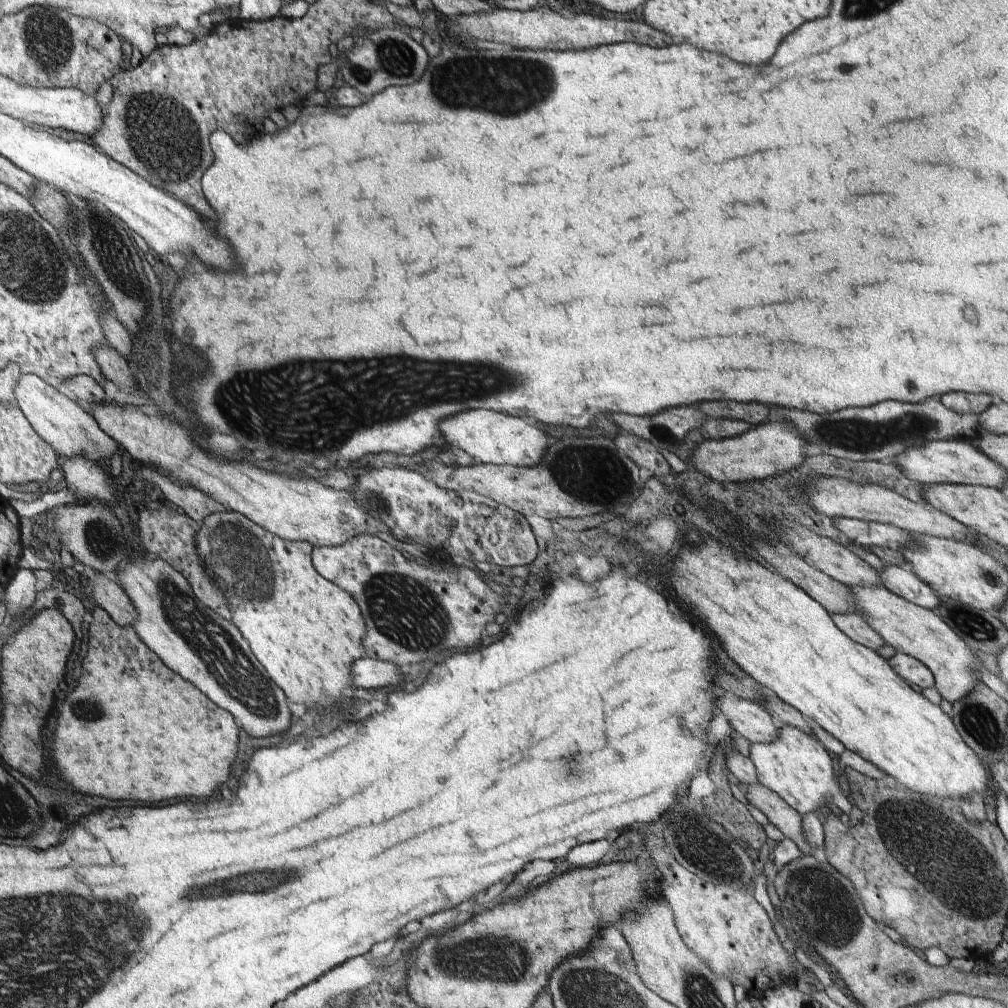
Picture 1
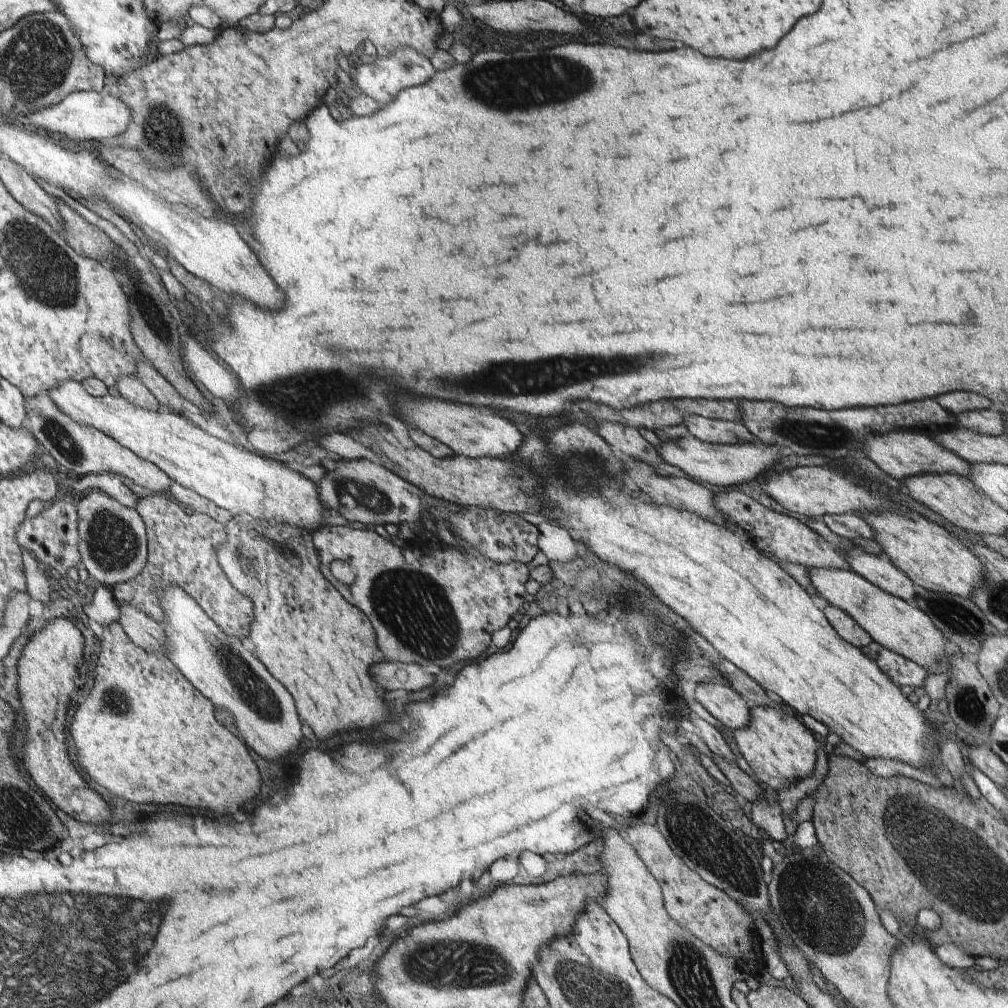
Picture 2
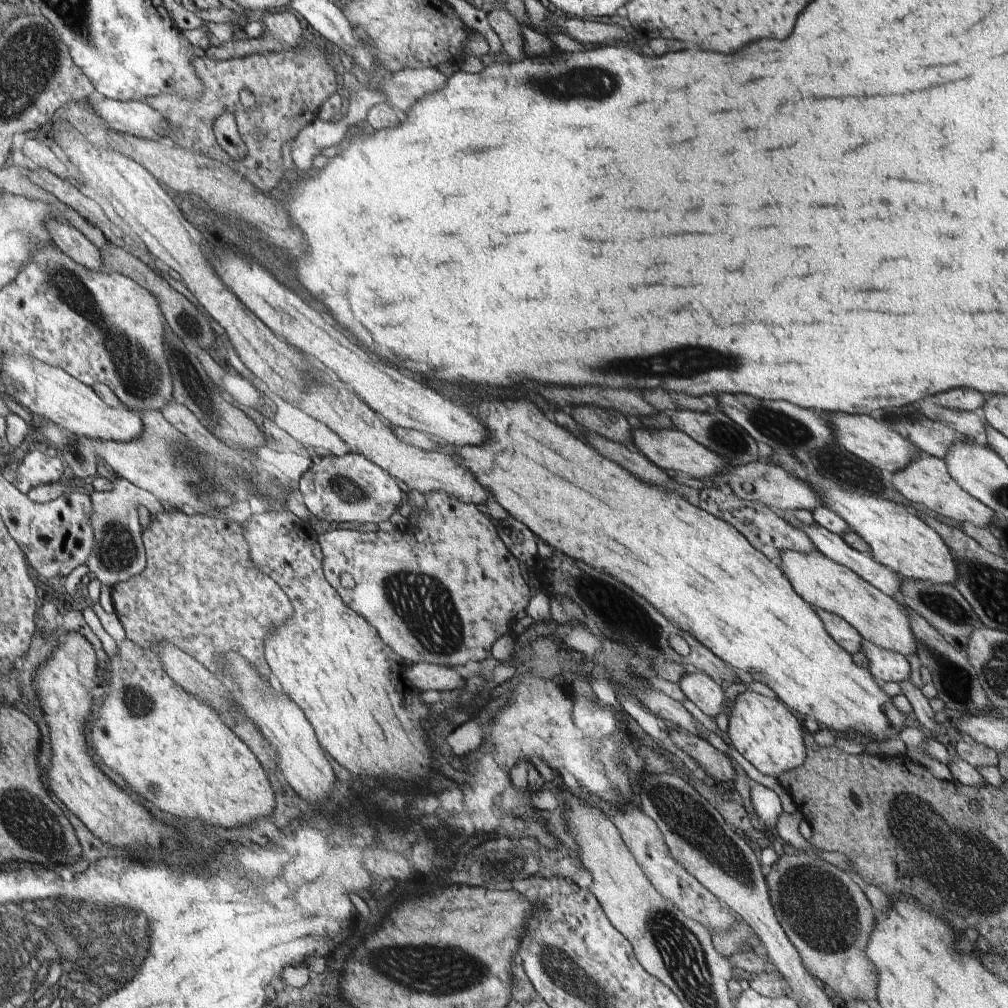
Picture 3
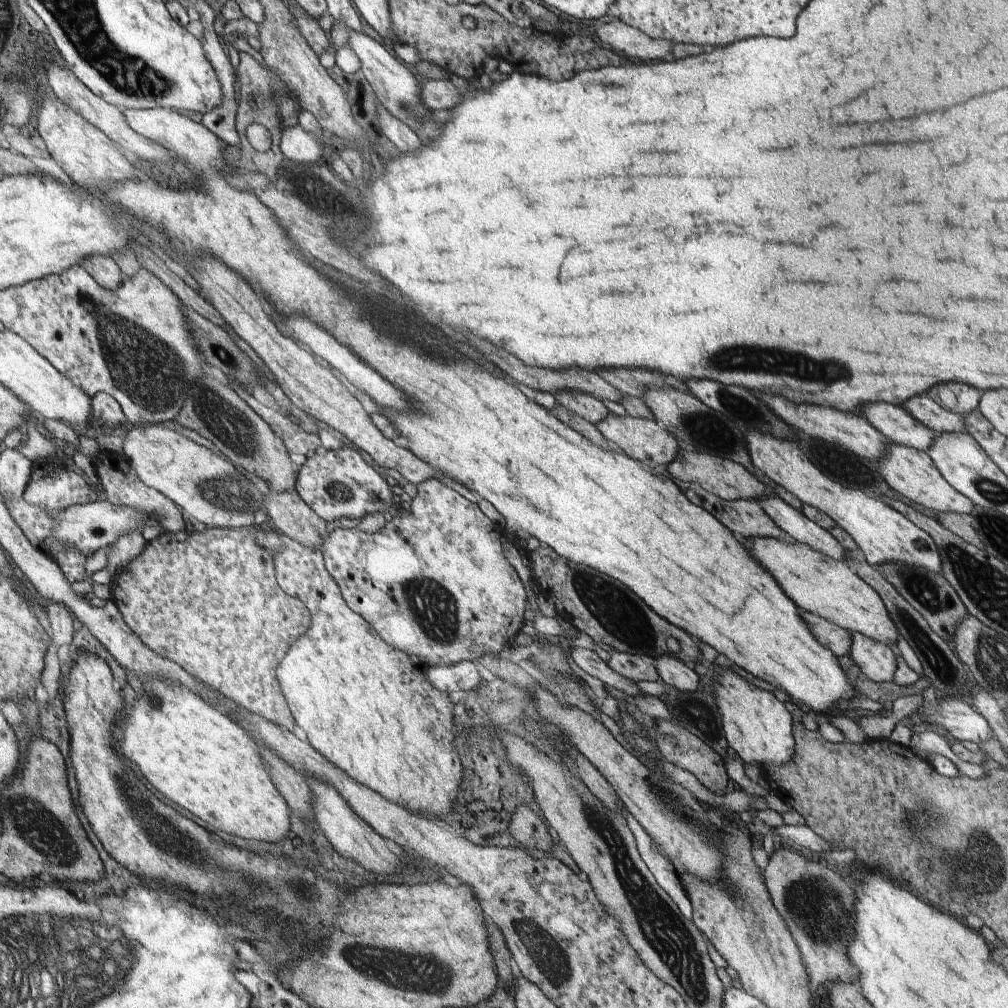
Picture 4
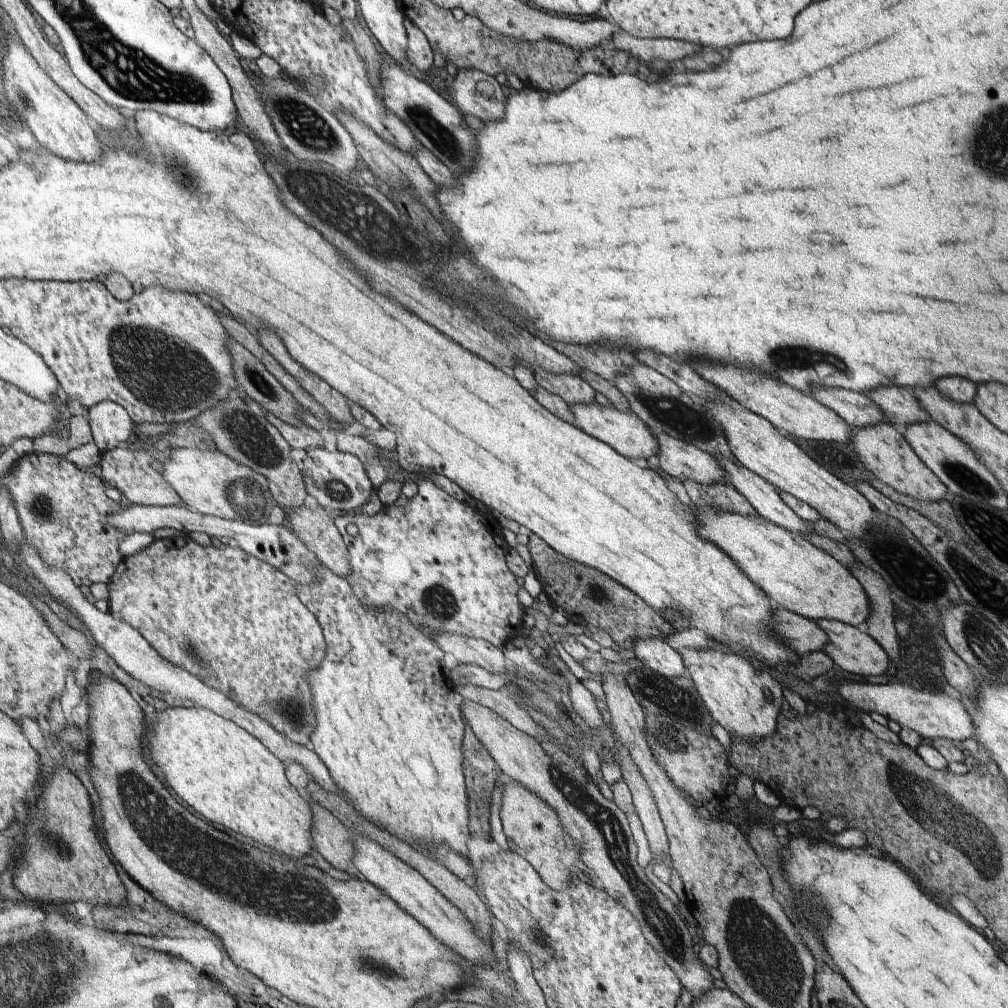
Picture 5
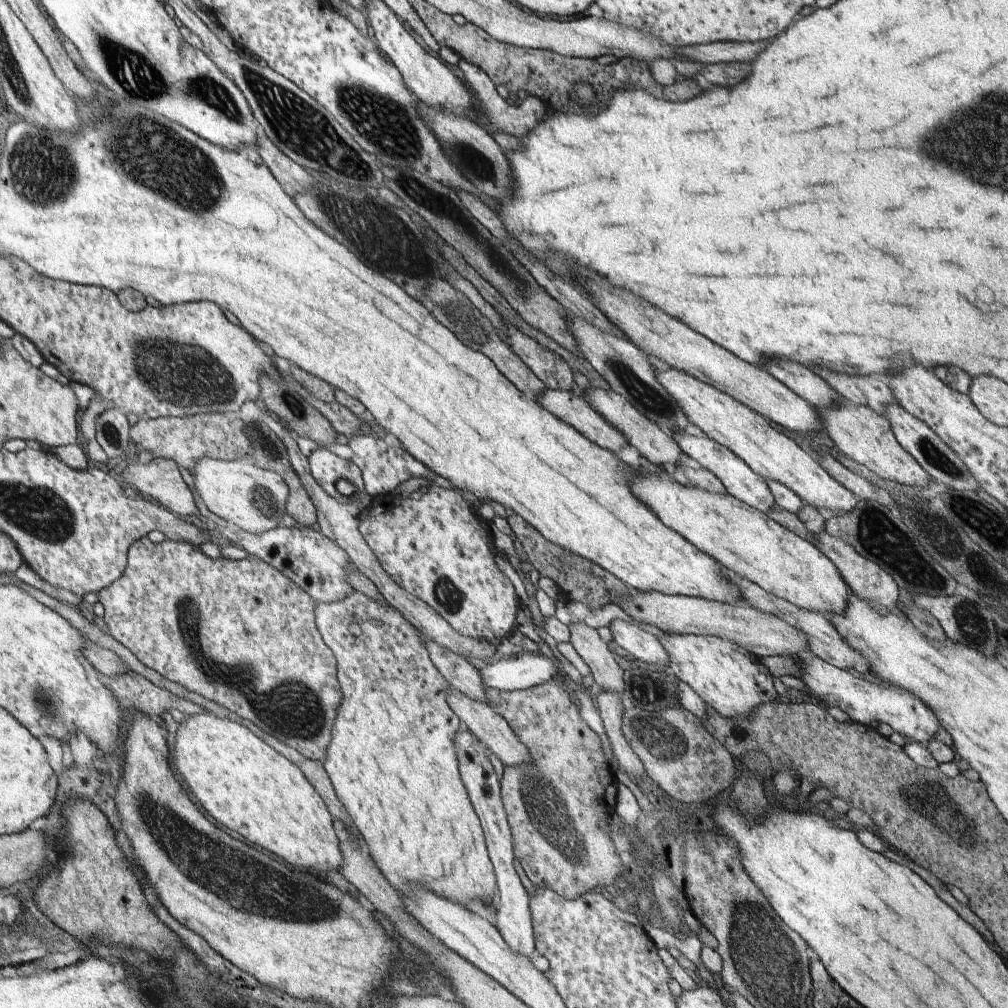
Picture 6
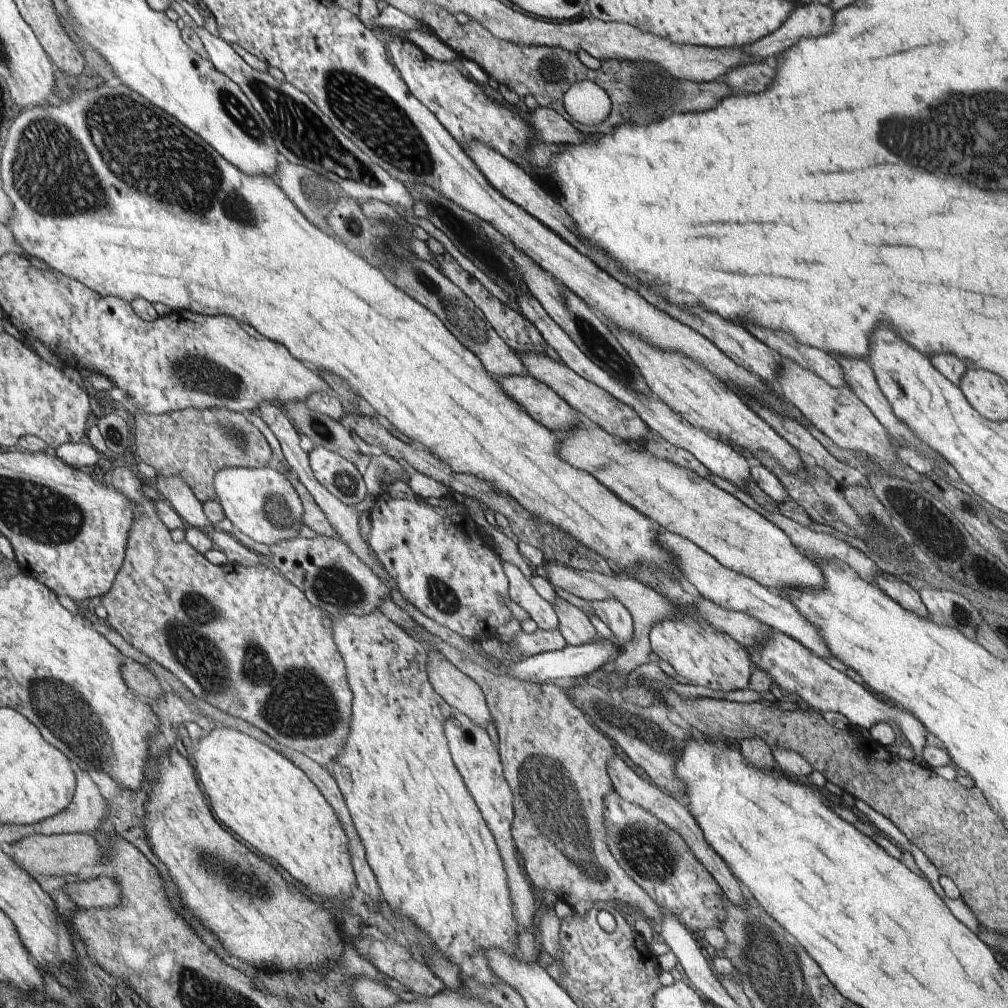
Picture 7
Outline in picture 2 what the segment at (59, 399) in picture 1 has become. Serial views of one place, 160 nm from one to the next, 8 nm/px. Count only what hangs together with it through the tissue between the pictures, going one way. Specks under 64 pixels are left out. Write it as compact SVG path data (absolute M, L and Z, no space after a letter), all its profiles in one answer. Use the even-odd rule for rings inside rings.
M42 392L34 398L26 399L25 411L27 412L27 423L31 426L32 432L58 466L67 468L80 477L100 473L127 476L136 484L152 490L153 493L161 493L164 490L168 492L172 478L164 470L148 459L143 459L128 447L122 446L116 442L116 439L105 435L103 431L68 418L68 415L59 411L48 392Z

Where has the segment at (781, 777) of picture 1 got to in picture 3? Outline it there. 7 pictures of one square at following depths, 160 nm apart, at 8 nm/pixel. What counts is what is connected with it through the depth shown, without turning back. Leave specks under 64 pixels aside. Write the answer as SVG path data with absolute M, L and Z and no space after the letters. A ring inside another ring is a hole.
M748 688L740 693L728 712L728 731L733 747L760 772L774 776L803 764L807 750L801 717L793 713L782 701L766 697Z

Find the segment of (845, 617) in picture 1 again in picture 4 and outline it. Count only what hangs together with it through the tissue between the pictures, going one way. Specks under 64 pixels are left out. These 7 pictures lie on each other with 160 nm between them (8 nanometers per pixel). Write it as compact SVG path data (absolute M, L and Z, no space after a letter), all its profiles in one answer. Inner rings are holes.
M801 611L802 620L806 620L808 628L812 628L810 632L816 636L816 640L820 644L824 644L826 648L830 648L836 657L849 656L852 642L852 633L846 628L830 622L829 619L816 615L811 611Z

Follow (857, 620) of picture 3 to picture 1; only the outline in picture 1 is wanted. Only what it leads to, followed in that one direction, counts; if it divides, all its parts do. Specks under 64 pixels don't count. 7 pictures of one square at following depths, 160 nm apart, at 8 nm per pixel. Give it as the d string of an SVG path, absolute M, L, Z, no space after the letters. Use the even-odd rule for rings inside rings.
M850 586L850 594L856 604L856 613L884 638L885 644L920 660L932 672L935 687L943 700L958 702L966 698L976 688L976 684L982 682L978 674L984 666L978 660L976 651L967 646L933 610L913 604L883 586Z

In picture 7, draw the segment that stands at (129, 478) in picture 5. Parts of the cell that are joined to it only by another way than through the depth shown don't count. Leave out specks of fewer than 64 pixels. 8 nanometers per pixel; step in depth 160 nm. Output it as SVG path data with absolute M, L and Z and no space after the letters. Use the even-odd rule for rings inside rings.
M158 476L155 487L163 499L183 517L186 526L199 529L212 524L202 509L203 504L180 477Z

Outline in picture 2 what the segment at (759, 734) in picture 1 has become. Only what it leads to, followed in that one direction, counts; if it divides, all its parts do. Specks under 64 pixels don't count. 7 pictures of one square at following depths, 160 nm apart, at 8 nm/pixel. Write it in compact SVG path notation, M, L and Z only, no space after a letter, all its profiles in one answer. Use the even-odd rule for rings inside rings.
M720 681L698 683L694 698L702 704L708 712L722 722L731 731L744 728L749 721L749 710L746 701L730 686Z

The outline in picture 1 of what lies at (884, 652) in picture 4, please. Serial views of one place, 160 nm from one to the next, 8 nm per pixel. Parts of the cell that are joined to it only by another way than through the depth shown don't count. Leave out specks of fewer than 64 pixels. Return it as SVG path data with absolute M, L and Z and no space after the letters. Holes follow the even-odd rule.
M897 652L888 660L888 664L892 666L892 670L904 678L909 686L920 686L922 689L928 689L935 686L936 682L932 672L912 656L904 654L904 652Z

